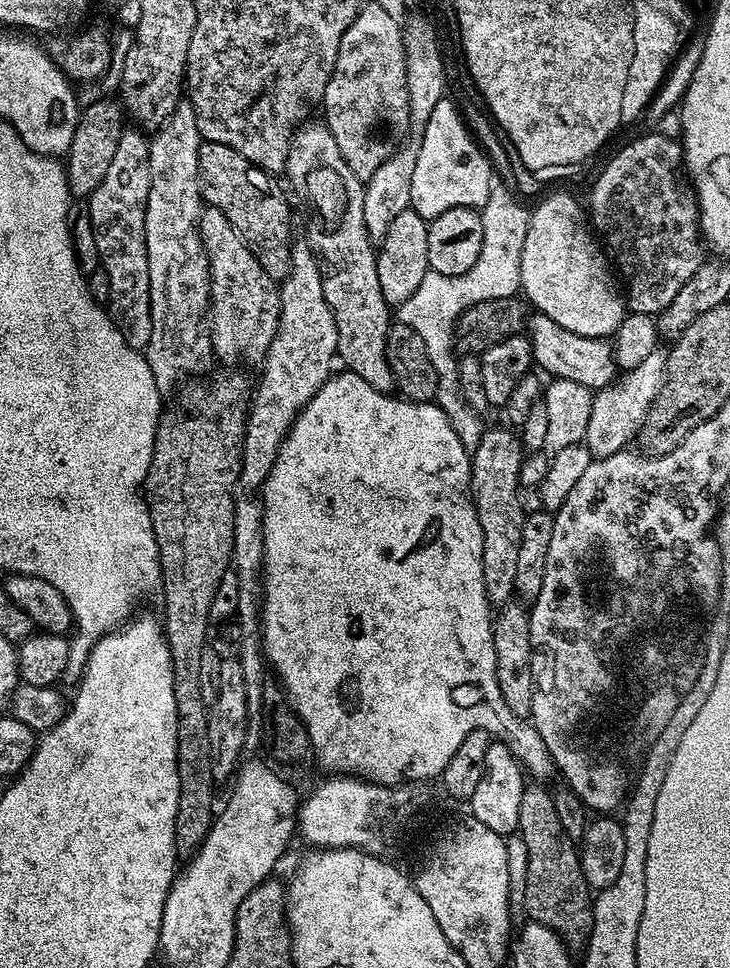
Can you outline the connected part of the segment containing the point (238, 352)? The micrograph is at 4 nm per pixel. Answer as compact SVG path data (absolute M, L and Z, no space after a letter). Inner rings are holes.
M205 207L200 214L200 237L208 252L208 262L212 266L212 298L210 301L210 323L212 325L212 351L228 364L241 360L244 364L263 365L264 356L274 342L280 325L280 284L262 270L258 258L248 248L248 243L234 230L230 218L222 210Z

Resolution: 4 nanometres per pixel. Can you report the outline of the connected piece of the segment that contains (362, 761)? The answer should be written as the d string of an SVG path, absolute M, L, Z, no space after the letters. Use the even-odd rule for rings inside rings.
M345 370L341 376L339 374L329 376L327 382L318 390L318 394L314 394L314 398L310 398L308 405L296 415L296 421L292 424L288 437L282 442L280 452L284 456L284 484L264 484L264 486L276 486L276 497L270 502L263 502L263 605L260 610L260 630L267 663L272 672L274 670L280 675L280 680L284 683L285 690L288 691L287 703L292 711L300 715L300 720L306 726L311 755L313 757L316 755L316 760L325 768L325 773L351 774L365 780L373 780L376 784L424 782L420 780L428 780L431 776L439 777L443 774L446 770L446 762L450 762L450 758L454 758L454 753L458 751L458 745L466 738L466 734L470 734L470 730L475 728L486 730L489 737L495 738L510 749L513 748L516 745L516 736L522 732L522 728L526 727L529 721L516 718L513 710L510 710L510 707L506 706L506 702L503 701L498 686L498 676L495 673L494 642L492 641L494 612L486 598L486 586L482 578L482 530L470 495L472 466L462 442L456 440L454 426L450 426L450 418L446 418L446 414L435 402L407 401L387 392L379 392L374 390L374 386L370 386L370 382L366 382L355 372Z

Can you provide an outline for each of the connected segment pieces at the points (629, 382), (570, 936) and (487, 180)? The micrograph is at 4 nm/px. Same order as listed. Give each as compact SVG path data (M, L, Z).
M658 350L654 354L649 354L638 366L627 369L623 375L593 395L590 426L586 426L583 439L593 457L599 458L623 452L637 439L637 431L643 424L651 404L657 398L660 387L664 384L666 370L667 355Z
M540 782L525 783L522 790L522 810L520 811L520 827L518 836L524 839L524 852L528 855L528 869L524 872L524 908L537 924L550 926L564 939L569 949L583 949L592 933L593 889L588 887L586 878L580 869L580 854L577 845L566 834L562 821L558 819L558 810L554 807L554 795L547 792Z
M433 119L424 129L422 143L418 150L418 158L414 162L414 178L410 181L410 207L426 221L433 221L451 208L483 208L486 198L490 198L490 186L494 183L494 169L489 157L484 156L480 148L472 140L460 144L460 132L452 120Z

